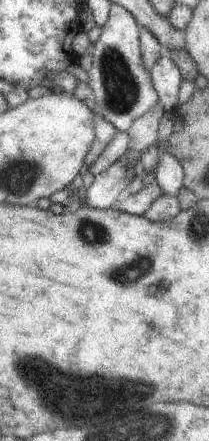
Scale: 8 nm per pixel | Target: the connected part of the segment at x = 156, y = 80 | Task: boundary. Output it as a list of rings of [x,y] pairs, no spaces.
[[[164,53],[148,69],[148,74],[163,111],[171,112],[171,109],[178,104],[176,95],[180,81],[182,80],[177,66]]]

